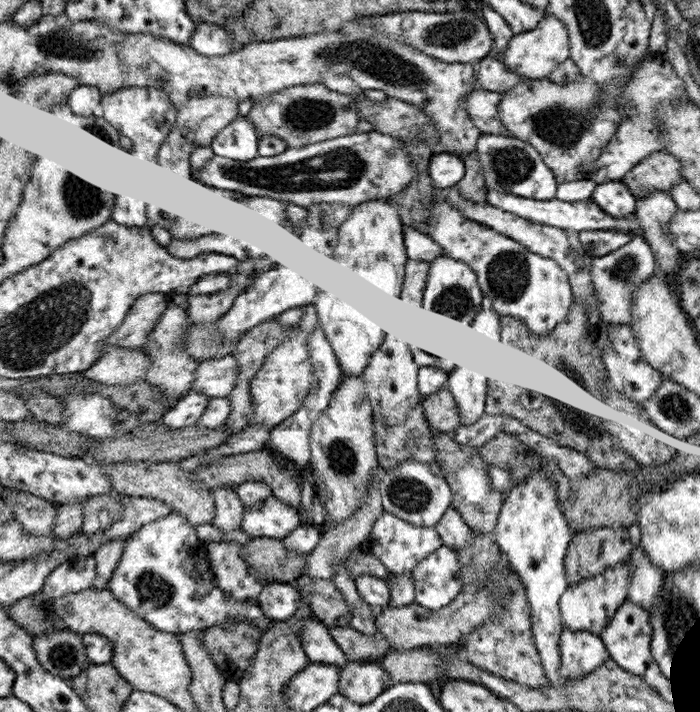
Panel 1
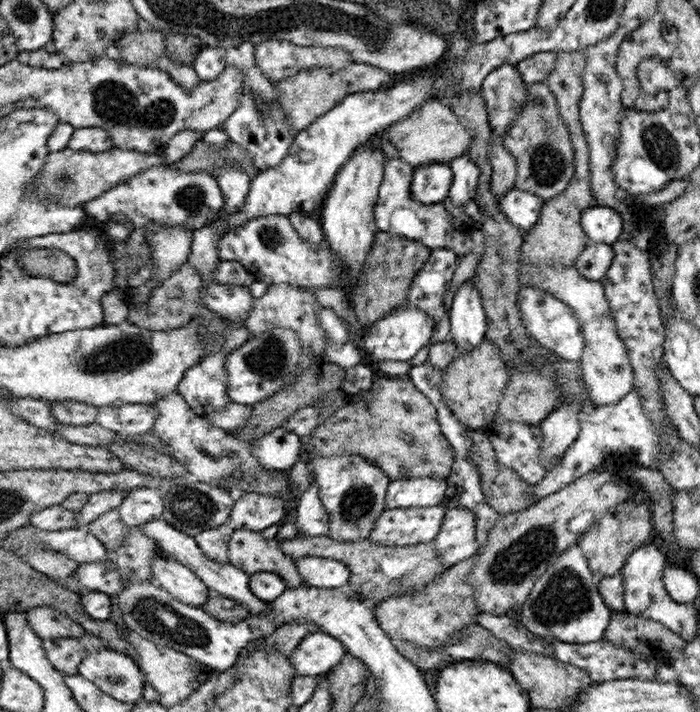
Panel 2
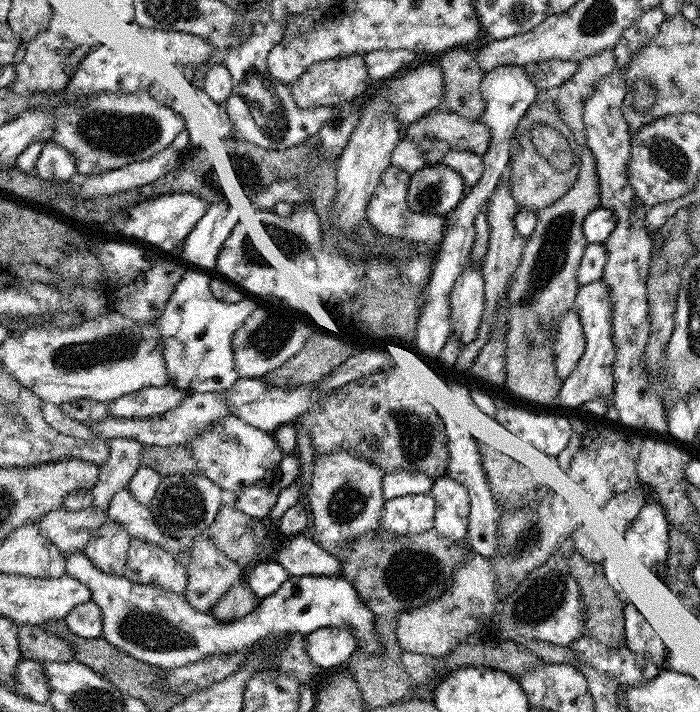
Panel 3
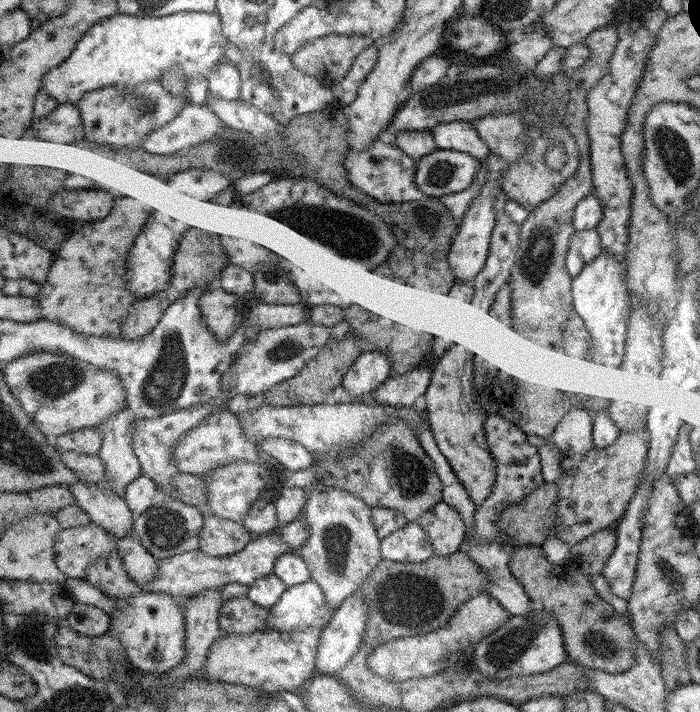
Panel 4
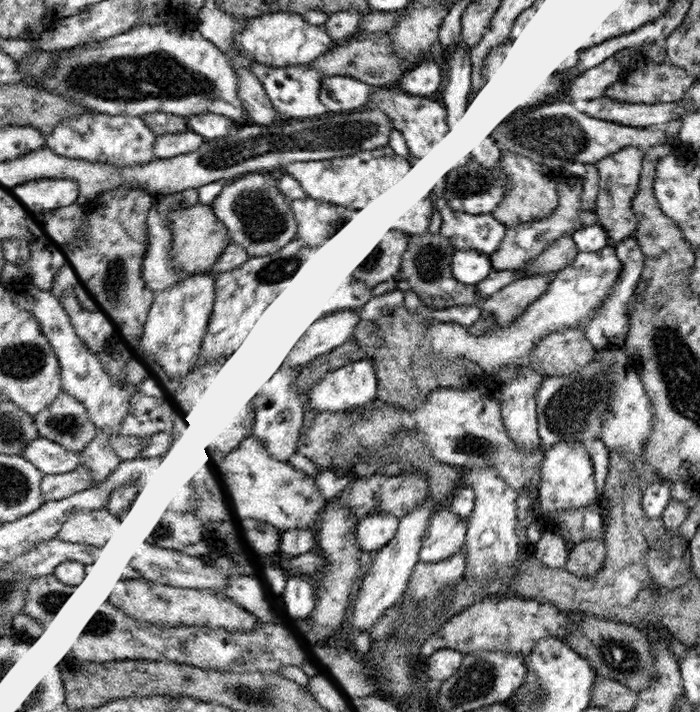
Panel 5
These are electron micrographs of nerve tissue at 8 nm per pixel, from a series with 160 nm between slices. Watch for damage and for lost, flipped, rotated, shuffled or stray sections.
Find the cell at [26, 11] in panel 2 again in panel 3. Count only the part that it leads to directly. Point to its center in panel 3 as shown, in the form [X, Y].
[0, 47]

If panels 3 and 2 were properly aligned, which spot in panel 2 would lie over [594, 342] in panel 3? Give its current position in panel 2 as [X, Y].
[597, 338]

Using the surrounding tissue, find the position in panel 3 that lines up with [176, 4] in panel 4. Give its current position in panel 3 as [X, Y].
[174, 22]

